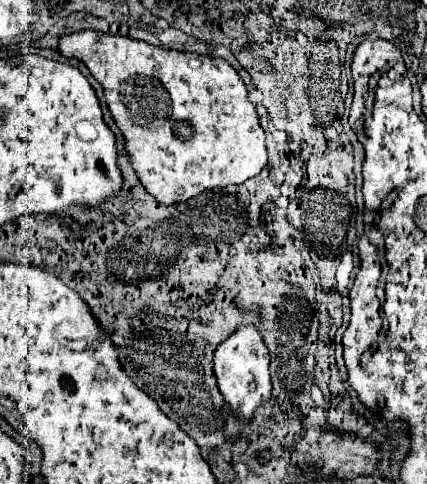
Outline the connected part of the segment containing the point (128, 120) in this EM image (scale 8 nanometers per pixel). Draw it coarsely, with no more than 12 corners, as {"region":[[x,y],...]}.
{"region":[[81,30],[161,204],[243,184],[265,132],[235,68]]}

